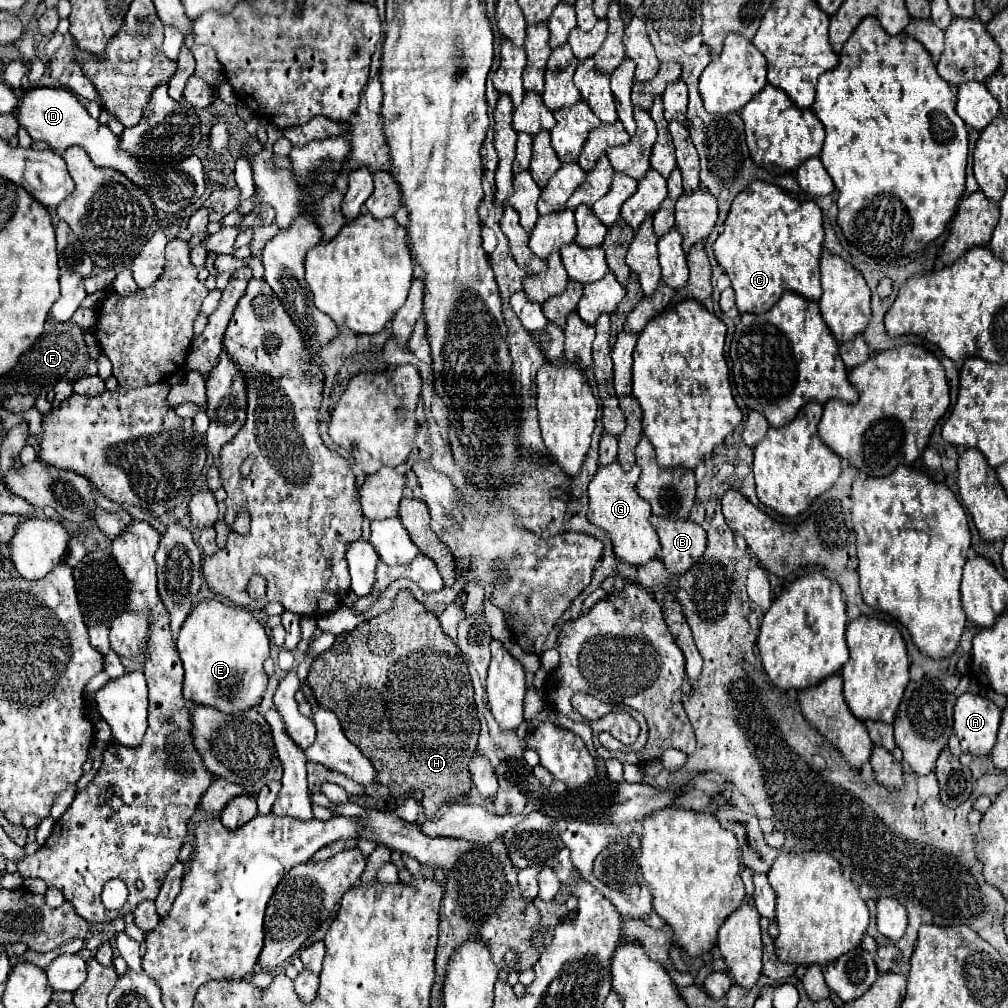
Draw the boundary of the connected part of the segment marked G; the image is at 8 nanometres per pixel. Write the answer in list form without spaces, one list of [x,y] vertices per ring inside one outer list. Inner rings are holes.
[[[612,462],[608,466],[600,466],[596,476],[588,484],[588,496],[590,496],[588,520],[610,534],[616,560],[632,566],[648,564],[650,560],[658,558],[660,550],[658,534],[650,526],[650,504],[636,492],[638,476],[640,466],[632,466],[632,470],[624,472],[618,462]]]

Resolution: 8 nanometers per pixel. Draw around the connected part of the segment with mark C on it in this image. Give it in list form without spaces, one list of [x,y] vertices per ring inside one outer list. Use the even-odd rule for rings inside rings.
[[[762,180],[752,182],[744,192],[740,192],[734,198],[730,214],[724,222],[724,232],[714,242],[716,260],[732,280],[738,310],[742,314],[744,312],[750,312],[750,314],[768,312],[786,290],[792,290],[810,300],[820,300],[822,288],[820,288],[818,262],[820,262],[820,254],[822,254],[822,240],[824,240],[822,210],[818,208],[818,204],[814,200],[798,202],[798,200],[790,198],[778,186],[766,184]]]

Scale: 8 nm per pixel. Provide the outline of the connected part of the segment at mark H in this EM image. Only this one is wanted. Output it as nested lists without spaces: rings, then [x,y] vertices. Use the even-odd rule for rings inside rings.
[[[400,590],[390,610],[348,634],[340,634],[336,644],[314,660],[308,672],[308,684],[318,704],[340,716],[346,738],[350,738],[366,758],[374,762],[384,752],[384,766],[374,766],[378,772],[376,780],[386,784],[394,798],[420,790],[424,812],[436,816],[444,804],[468,796],[472,788],[468,762],[476,752],[480,732],[468,664],[454,640],[442,632],[438,616],[424,610],[410,590]],[[390,740],[392,752],[386,752]]]

